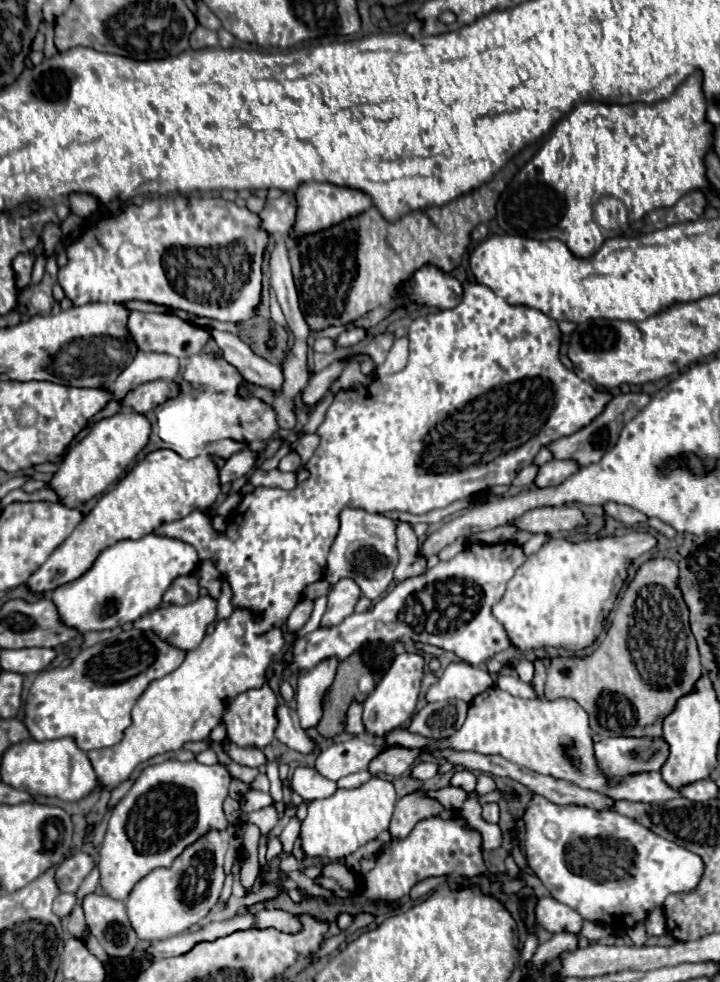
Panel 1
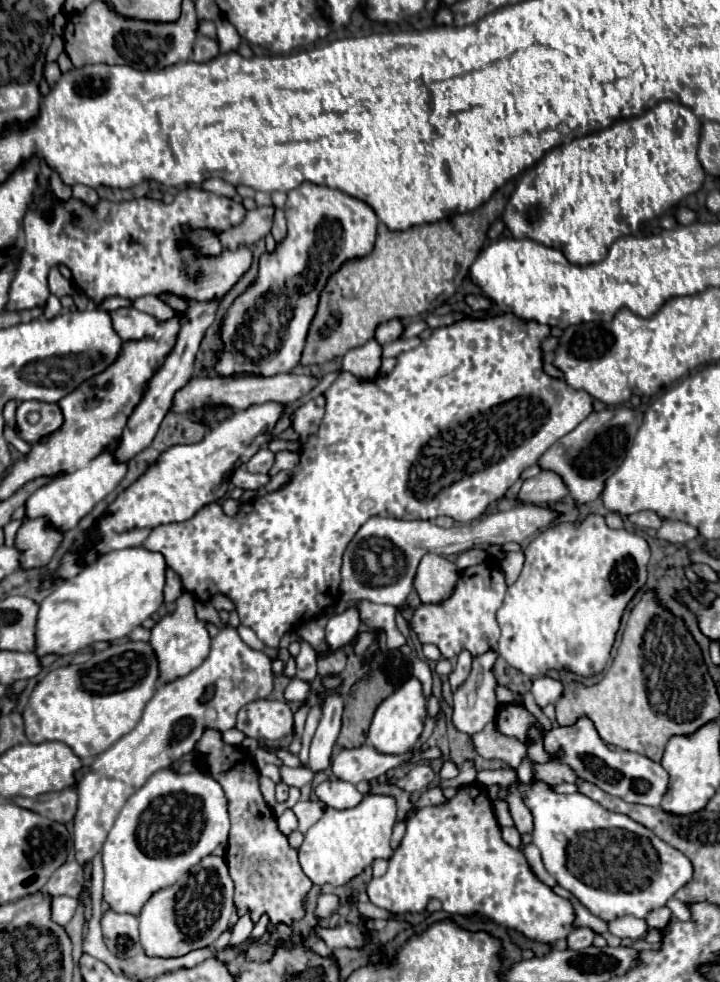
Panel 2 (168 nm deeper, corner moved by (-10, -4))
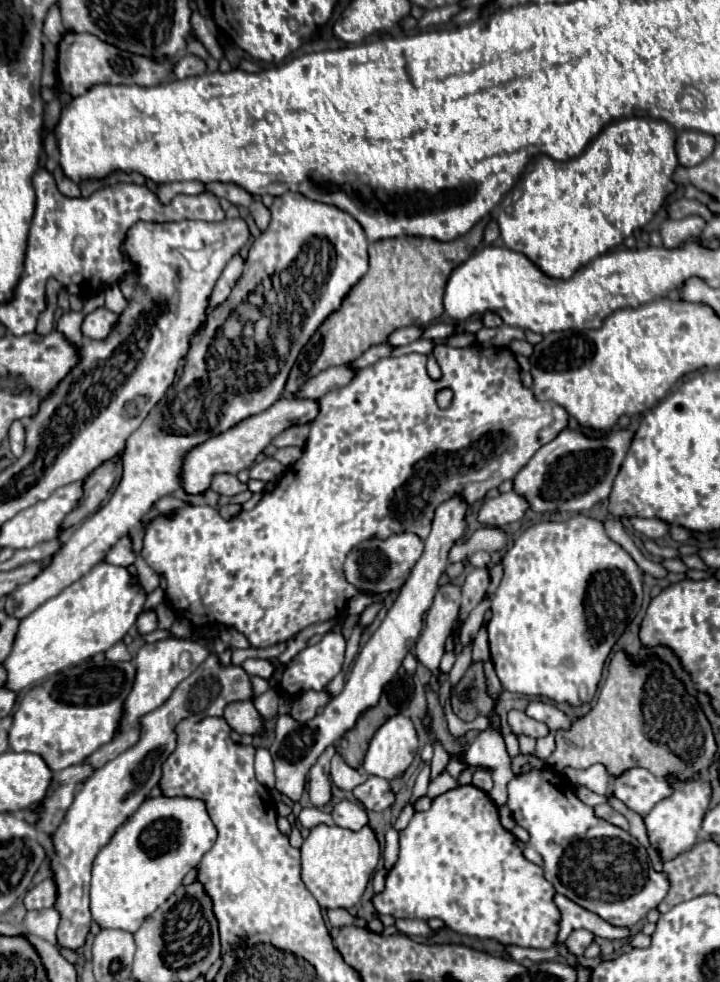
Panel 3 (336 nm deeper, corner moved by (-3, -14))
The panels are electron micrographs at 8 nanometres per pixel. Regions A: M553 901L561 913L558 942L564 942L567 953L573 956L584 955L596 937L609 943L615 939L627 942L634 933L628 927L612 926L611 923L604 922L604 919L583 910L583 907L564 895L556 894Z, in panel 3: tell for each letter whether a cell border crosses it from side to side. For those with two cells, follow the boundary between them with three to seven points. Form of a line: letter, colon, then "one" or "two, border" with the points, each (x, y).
A: two, border (596, 936), (590, 930), (581, 927), (573, 930), (564, 942)

